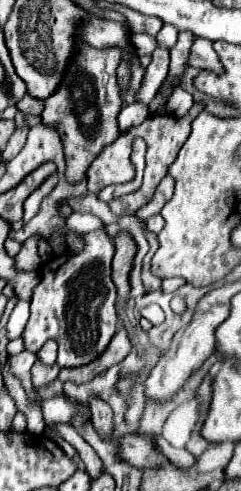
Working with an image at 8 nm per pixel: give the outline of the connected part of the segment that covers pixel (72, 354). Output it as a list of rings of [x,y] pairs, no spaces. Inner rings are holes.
[[[101,227],[91,233],[83,233],[83,249],[75,251],[67,247],[61,255],[49,259],[39,271],[41,281],[33,289],[31,297],[31,317],[23,331],[25,349],[37,353],[47,339],[61,337],[63,325],[63,349],[59,349],[59,367],[79,367],[91,363],[117,331],[117,287],[111,281],[111,261],[115,255],[115,245]]]

